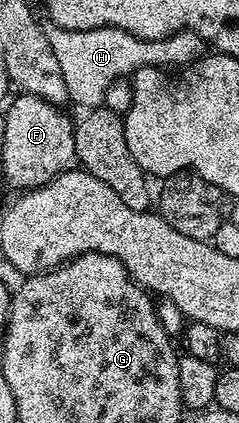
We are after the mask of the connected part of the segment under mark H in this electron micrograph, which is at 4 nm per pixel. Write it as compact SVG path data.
M55 23L43 24L41 30L48 44L55 51L56 60L63 71L64 82L70 99L84 110L101 107L104 94L112 82L127 79L142 68L183 68L207 55L206 40L195 31L178 31L168 38L140 39L124 30L102 27L90 31L64 30Z

